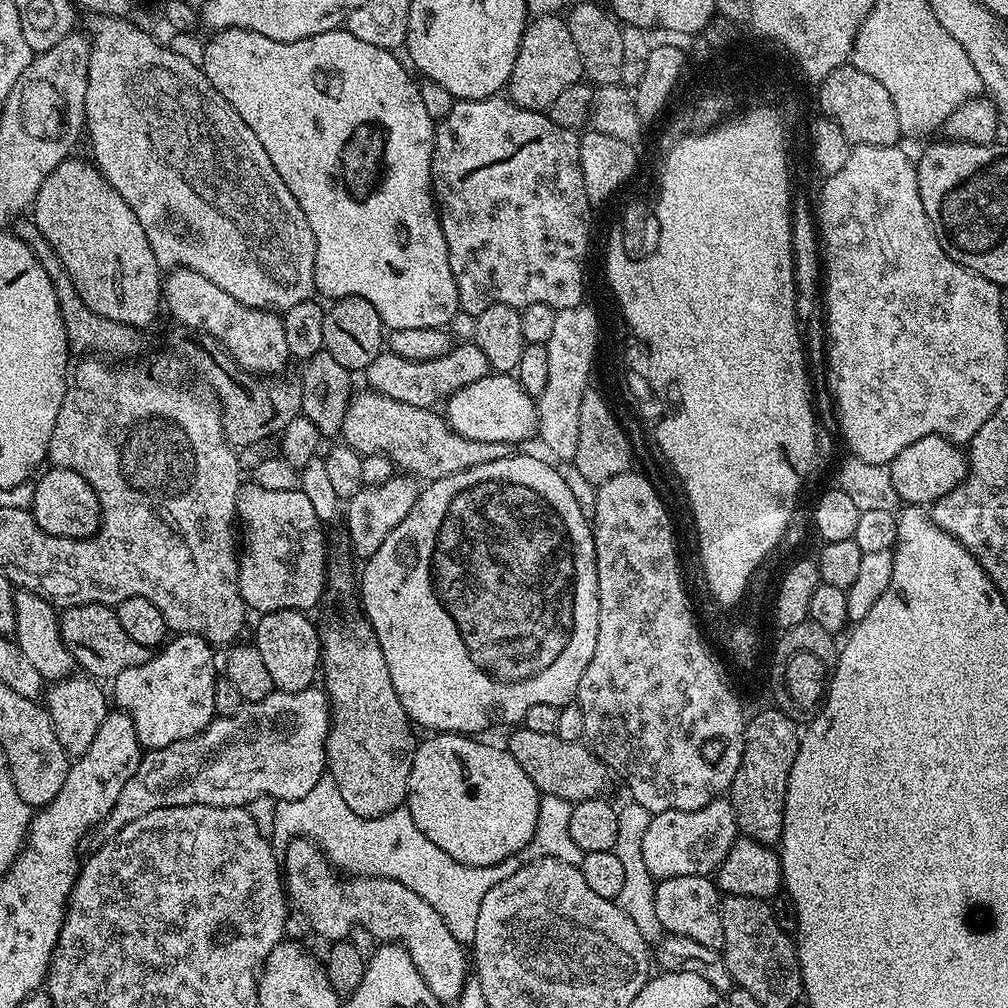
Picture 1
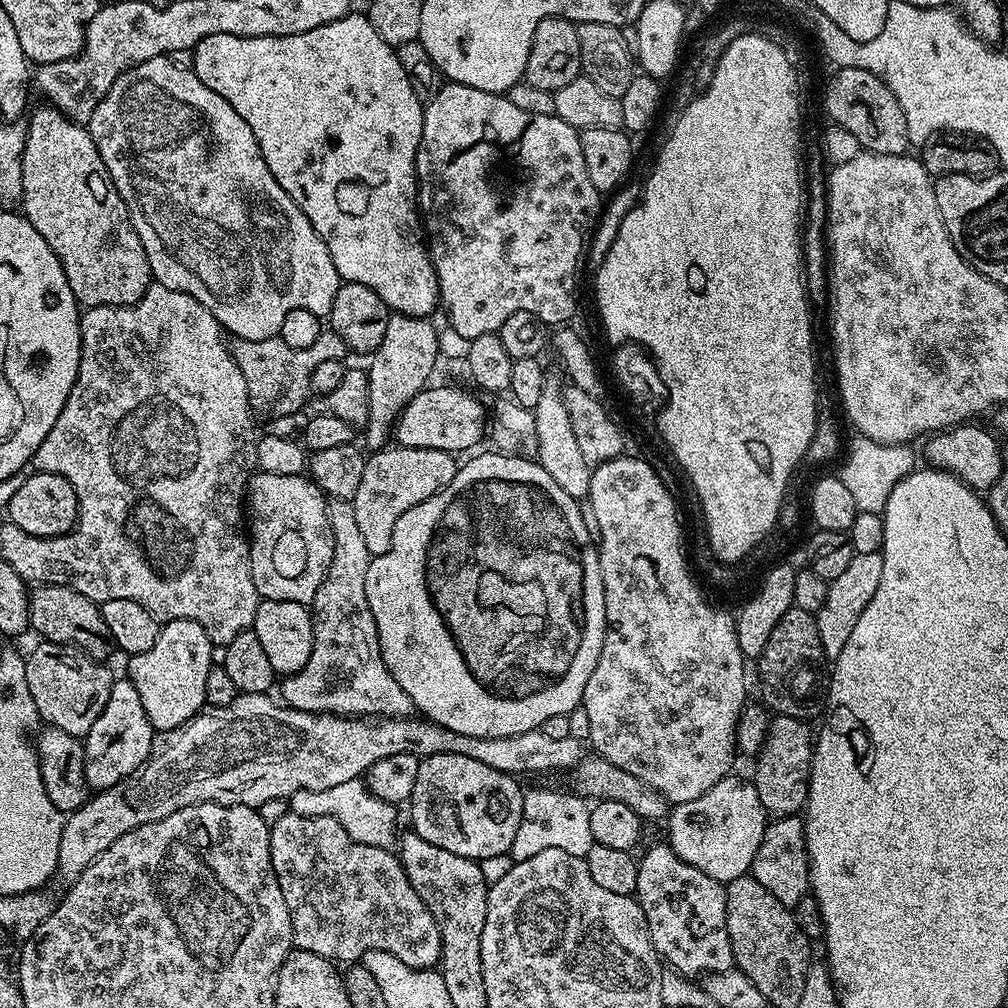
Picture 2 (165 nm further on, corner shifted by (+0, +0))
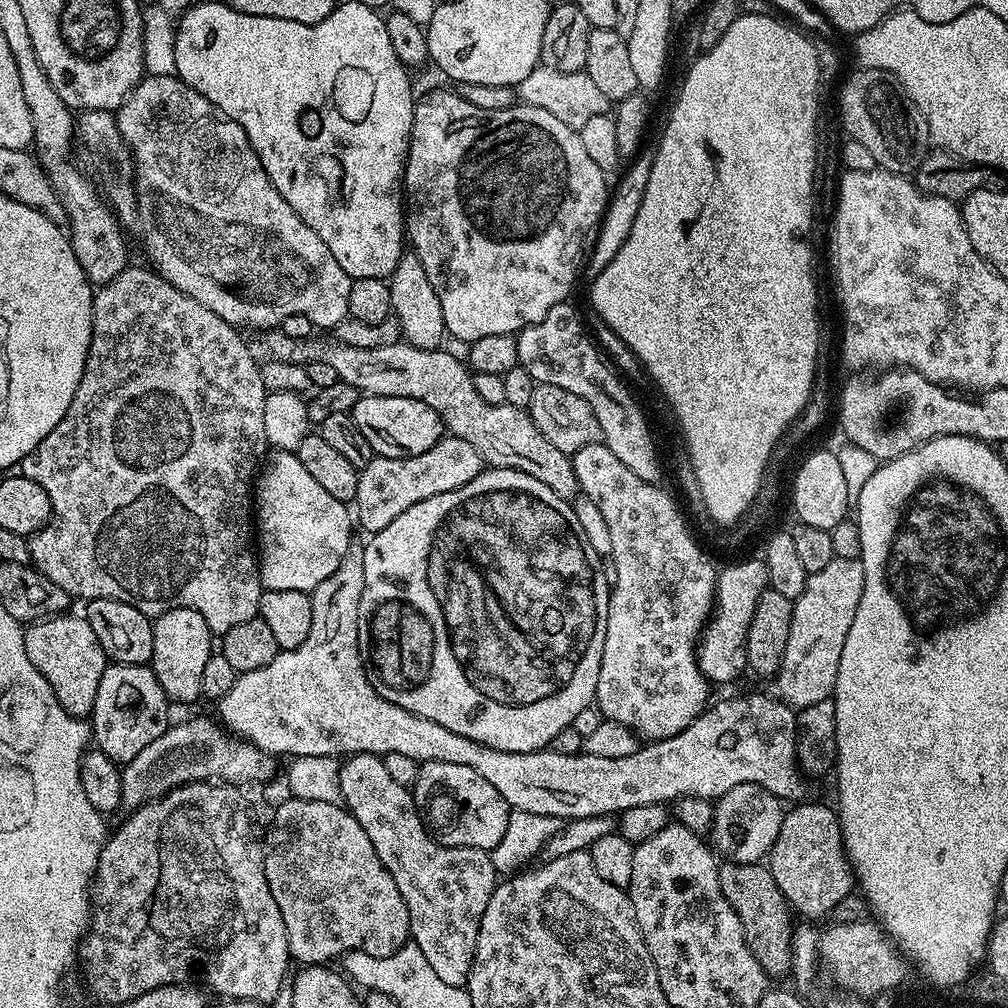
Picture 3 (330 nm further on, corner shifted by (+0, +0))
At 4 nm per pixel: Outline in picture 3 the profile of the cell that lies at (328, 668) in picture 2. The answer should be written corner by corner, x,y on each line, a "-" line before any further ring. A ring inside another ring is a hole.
353,542
346,550
342,562
338,562
338,570
334,570
334,574
330,574
326,582
322,582
310,593
312,621
310,634
306,642
302,642
302,646
285,648
276,655
274,662
264,668
237,675
234,686
230,686
230,694
226,694
218,702
218,720
227,731
239,736
241,740
250,741
264,752
271,752
277,758
347,758
357,752
370,752
381,758
386,754
406,754
406,758
414,758
417,762
429,760
454,762
454,766
470,766
470,770
482,774
482,778
486,778
486,782
490,782
490,786
494,786
494,790
502,794
509,809
557,816
563,822
591,816
612,816
634,806
667,805
681,800
683,796
715,801
726,794
726,790
734,790
734,786
743,784
762,786
781,802
800,802
805,799
806,777
796,760
796,712
783,700
777,700
771,695
736,696
733,700
720,700
717,704
715,701
704,709
701,716
694,718
694,722
690,722
686,730
665,740
645,743
637,747
634,754
626,754
626,758
598,758
587,754
571,756
551,750
494,750
470,738
462,738
460,734
454,734
444,726
438,726
436,722
410,714
410,710
402,710
402,706
394,706
394,702
386,702
386,698
382,698
374,690
374,686
370,686
358,646
358,606
362,602
364,589
364,549
363,543

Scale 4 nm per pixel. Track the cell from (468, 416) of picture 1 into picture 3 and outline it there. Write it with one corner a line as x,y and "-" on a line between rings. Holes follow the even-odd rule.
367,394
359,397
353,408
350,408
350,415
354,422
358,422
358,430
370,442
373,453
386,458
402,458
423,454
430,450
445,435
444,423
438,418
426,402
418,402
414,398
398,398
397,396
369,396

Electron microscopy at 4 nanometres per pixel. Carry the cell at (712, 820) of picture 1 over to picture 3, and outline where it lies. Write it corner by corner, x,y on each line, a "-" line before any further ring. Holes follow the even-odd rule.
753,784
734,786
734,790
726,790
715,801
712,809
712,831
710,844
713,849
725,861
734,864
758,864
767,857
768,851
774,846
774,838
778,838
778,830
782,830
782,818
784,817
785,805
770,790

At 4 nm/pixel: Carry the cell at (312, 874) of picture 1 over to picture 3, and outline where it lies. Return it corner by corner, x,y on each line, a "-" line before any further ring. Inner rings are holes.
295,798
278,805
271,813
272,825
268,832
263,833
264,842
264,869
266,870
266,882
270,886
270,894
274,894
274,902
278,902
278,910
282,910
282,922
286,922
286,938
288,939
288,955
297,965
310,964
327,965
332,959
343,957
346,952
365,952
375,956
389,956
394,954
406,943
409,943
412,931
410,930
410,914
406,910
406,902
402,902
402,894
398,894
398,886
394,886
394,878
386,866
382,866
382,858
374,850
374,842
358,826
358,822
347,808
340,804
330,802
310,802
309,800
297,800

